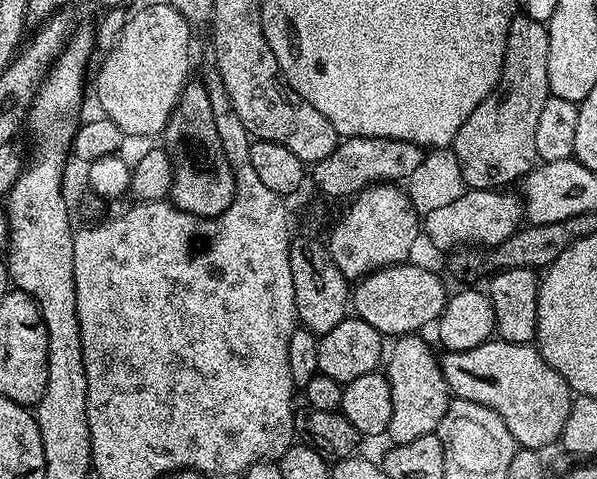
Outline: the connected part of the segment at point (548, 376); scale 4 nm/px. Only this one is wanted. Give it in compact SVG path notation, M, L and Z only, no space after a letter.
M493 338L486 341L482 346L474 346L474 350L462 350L461 352L445 351L439 357L440 369L448 383L448 391L455 399L465 400L466 402L478 402L482 406L486 406L490 410L494 410L502 418L502 422L506 422L506 426L510 430L510 434L514 434L517 445L522 448L535 448L537 450L544 450L547 444L556 444L562 434L562 428L566 426L566 420L570 418L570 408L574 399L572 388L562 378L562 374L558 374L558 370L554 370L545 360L540 356L539 348L532 344L511 344L499 338Z

